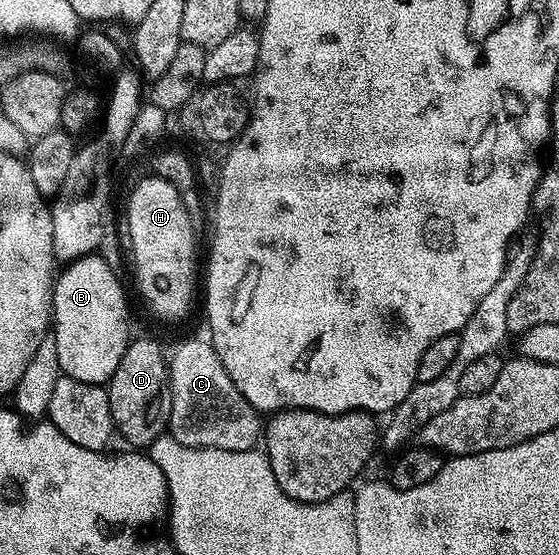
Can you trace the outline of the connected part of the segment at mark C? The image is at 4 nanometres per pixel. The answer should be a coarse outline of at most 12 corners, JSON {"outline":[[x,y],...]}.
{"outline":[[209,340],[169,354],[169,436],[248,451],[264,421]]}

